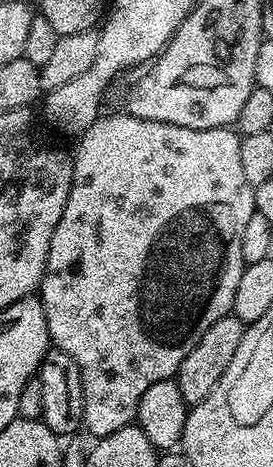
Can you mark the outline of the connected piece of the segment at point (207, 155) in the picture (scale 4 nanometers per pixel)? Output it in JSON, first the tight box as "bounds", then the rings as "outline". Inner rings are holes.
{"bounds":[40,112,255,440],"outline":[[[128,112],[121,113],[103,113],[77,139],[78,151],[73,151],[72,154],[72,188],[68,192],[68,204],[64,204],[64,216],[60,216],[60,224],[56,224],[52,232],[46,271],[40,287],[42,307],[48,320],[53,349],[72,356],[72,360],[76,360],[76,368],[80,368],[80,380],[84,388],[82,425],[85,433],[90,433],[94,440],[112,436],[112,432],[120,432],[120,428],[131,425],[138,416],[140,396],[144,396],[144,392],[148,392],[152,384],[174,378],[180,364],[184,364],[184,356],[188,356],[188,352],[196,348],[200,336],[204,336],[204,332],[208,332],[208,328],[212,328],[212,324],[216,324],[220,316],[233,311],[236,287],[240,285],[244,265],[241,254],[244,228],[255,212],[254,187],[244,177],[244,167],[240,160],[242,138],[237,129],[221,126],[193,130],[156,120],[140,120]]]}

